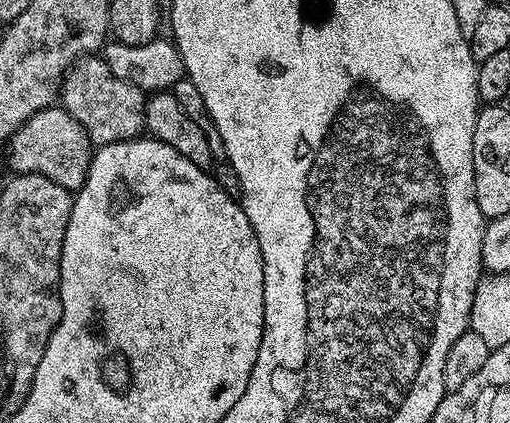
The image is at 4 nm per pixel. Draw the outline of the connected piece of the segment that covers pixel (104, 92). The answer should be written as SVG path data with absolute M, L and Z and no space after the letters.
M98 55L84 56L67 69L61 89L61 106L87 131L92 145L134 140L144 131L145 93L127 80L117 78Z

